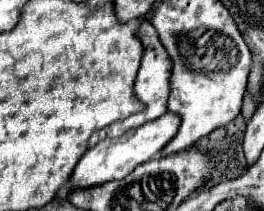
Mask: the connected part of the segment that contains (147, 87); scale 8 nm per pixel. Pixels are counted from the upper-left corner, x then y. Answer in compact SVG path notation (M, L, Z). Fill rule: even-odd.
M144 20L144 22L140 24L136 36L138 36L140 42L144 44L144 56L142 56L142 64L140 64L140 70L138 70L138 76L136 76L136 82L134 82L134 94L136 94L136 98L146 106L146 110L140 112L140 114L134 114L134 116L130 116L130 118L126 118L126 120L122 120L122 122L116 122L116 124L110 124L110 126L98 130L98 132L90 138L90 142L88 142L90 148L92 148L94 144L98 144L100 140L104 140L104 138L118 138L118 136L122 136L124 132L128 132L128 130L132 130L132 128L138 128L138 126L142 126L142 124L146 124L146 122L152 122L152 120L160 118L162 114L166 114L166 110L168 110L168 108L166 108L166 102L168 102L168 94L170 94L172 62L170 62L170 58L168 58L164 46L162 46L160 40L158 40L156 28L154 28L148 20Z

